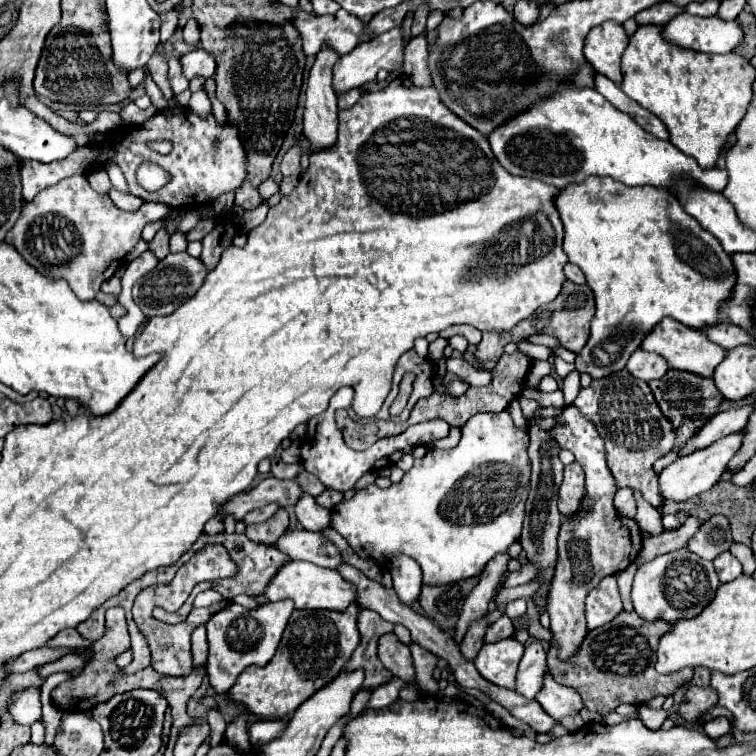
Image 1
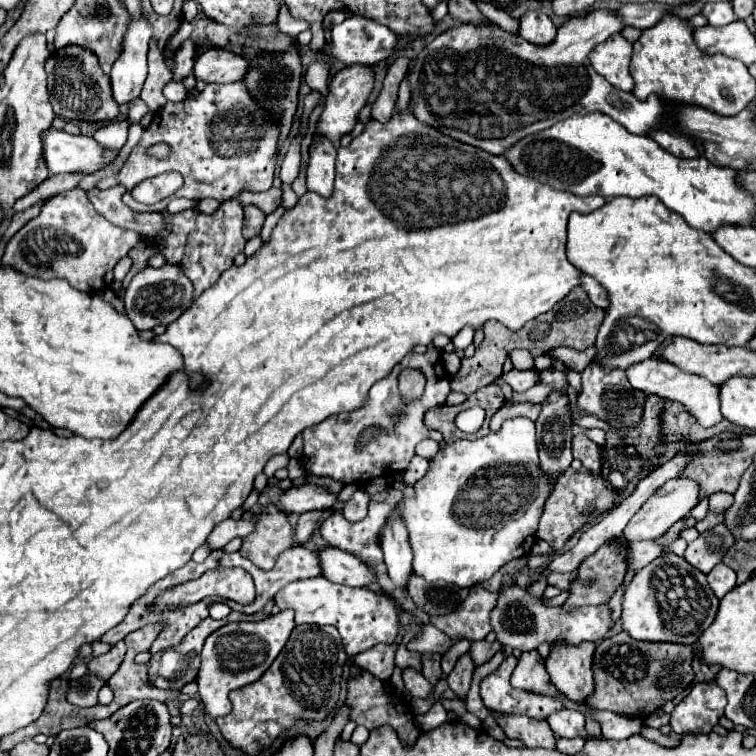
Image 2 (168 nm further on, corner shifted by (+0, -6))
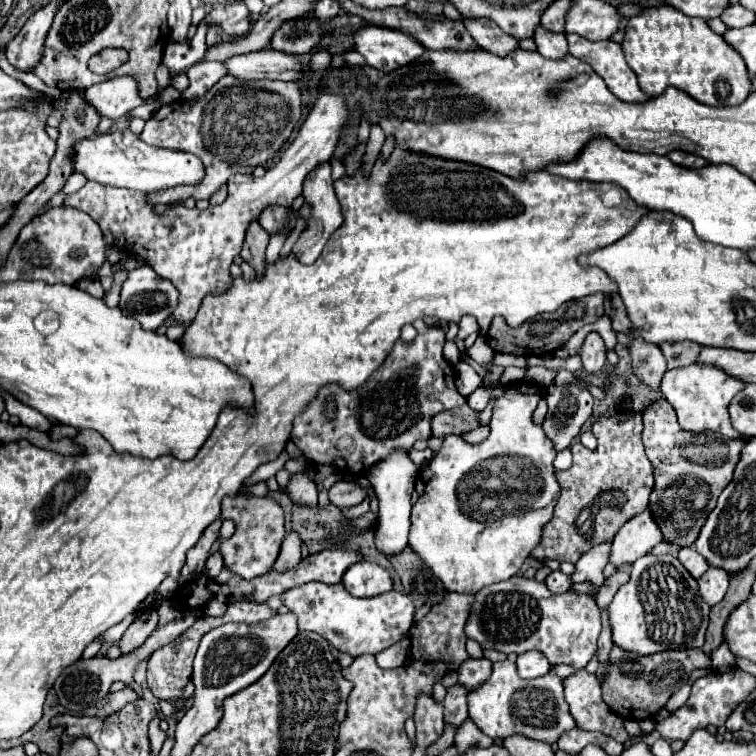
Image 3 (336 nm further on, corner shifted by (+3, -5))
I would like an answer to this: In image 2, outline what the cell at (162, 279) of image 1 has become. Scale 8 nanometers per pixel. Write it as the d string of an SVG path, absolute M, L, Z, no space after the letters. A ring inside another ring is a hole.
M163 265L161 269L143 269L139 271L125 291L125 313L139 331L151 331L157 325L169 325L181 317L193 303L193 285L185 279L185 273L175 265Z

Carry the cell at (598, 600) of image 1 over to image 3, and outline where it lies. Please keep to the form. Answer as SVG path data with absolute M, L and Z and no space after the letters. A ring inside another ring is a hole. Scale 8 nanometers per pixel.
M514 576L476 592L466 634L468 638L480 642L482 648L494 648L504 654L524 654L528 650L538 650L552 664L568 664L578 670L584 668L596 652L596 640L600 634L600 608L588 594L552 594L544 582Z

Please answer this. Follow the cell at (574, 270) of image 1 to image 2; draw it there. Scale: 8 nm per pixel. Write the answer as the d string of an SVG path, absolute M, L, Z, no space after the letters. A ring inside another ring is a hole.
M581 275L581 287L587 291L589 299L591 299L597 307L601 307L601 309L607 309L607 307L609 307L609 295L607 295L607 291L605 291L593 277Z

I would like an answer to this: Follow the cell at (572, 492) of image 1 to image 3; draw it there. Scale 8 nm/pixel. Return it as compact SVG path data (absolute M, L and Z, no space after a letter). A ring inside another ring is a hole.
M642 414L630 416L624 422L616 418L600 418L592 426L594 436L598 438L596 452L584 448L580 442L570 446L574 464L564 472L556 472L556 480L562 488L560 498L552 520L542 528L540 544L532 550L534 558L554 558L558 562L566 560L576 564L584 552L596 544L612 540L628 518L648 506L648 496L654 486L654 470L644 454L640 438L642 428Z

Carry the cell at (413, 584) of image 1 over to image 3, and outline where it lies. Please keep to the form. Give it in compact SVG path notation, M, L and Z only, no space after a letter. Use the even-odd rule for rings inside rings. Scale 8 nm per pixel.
M394 452L386 460L374 464L372 470L368 472L368 480L372 484L372 490L374 490L376 498L380 500L380 512L378 512L376 530L374 530L374 544L386 558L402 552L408 546L410 510L412 510L410 494L414 490L416 472L418 472L418 468L410 462L408 452Z

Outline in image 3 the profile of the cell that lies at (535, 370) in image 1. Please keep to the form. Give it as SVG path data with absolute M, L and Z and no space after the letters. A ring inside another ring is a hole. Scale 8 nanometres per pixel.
M550 384L544 388L544 398L548 402L548 414L542 422L542 428L548 434L546 438L550 438L554 448L560 452L570 446L572 438L590 418L594 398L586 388L578 388L576 384Z

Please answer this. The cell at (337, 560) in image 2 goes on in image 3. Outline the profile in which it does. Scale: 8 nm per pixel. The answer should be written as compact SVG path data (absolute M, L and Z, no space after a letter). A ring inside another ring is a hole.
M356 562L356 566L350 566L342 578L342 586L352 594L352 596L376 596L382 592L392 590L392 580L390 574L372 562Z

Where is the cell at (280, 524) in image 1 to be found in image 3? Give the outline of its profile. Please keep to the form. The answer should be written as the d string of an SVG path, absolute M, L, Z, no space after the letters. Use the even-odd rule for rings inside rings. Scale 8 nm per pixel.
M236 494L232 498L222 500L222 518L230 518L236 522L234 536L220 544L224 566L234 570L246 580L266 574L274 566L280 552L280 544L286 536L284 512L280 504L272 498L256 498L256 496L244 498L242 494Z

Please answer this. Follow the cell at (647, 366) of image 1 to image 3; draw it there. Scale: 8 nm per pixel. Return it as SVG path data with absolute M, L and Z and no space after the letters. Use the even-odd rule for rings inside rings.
M692 364L692 366L668 370L660 384L664 398L674 406L678 414L678 422L684 430L690 430L692 434L702 434L712 430L728 438L740 438L740 434L730 424L728 404L742 388L744 382L728 376L716 366L704 366L704 364Z

